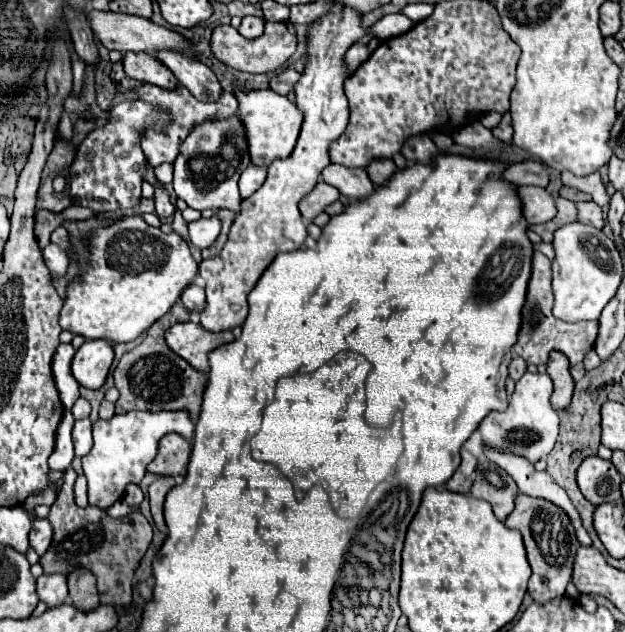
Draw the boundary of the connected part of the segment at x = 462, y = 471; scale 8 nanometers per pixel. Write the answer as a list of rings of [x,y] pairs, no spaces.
[[[462,448],[462,462],[458,466],[458,470],[452,474],[452,478],[446,482],[446,488],[452,492],[460,492],[460,494],[468,494],[470,486],[472,486],[472,474],[476,470],[476,458]]]

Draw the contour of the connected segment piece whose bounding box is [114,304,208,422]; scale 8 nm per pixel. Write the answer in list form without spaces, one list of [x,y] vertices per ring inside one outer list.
[[[174,304],[168,314],[164,314],[148,328],[144,342],[120,358],[118,366],[114,368],[114,384],[120,392],[120,398],[116,402],[116,414],[126,414],[130,410],[186,410],[190,412],[192,422],[196,422],[208,376],[204,372],[194,370],[184,358],[174,354],[164,340],[164,332],[170,326],[178,322],[188,322],[188,318],[188,310],[182,304]]]

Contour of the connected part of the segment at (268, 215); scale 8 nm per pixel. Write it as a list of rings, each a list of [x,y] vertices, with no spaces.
[[[334,6],[330,14],[312,24],[308,32],[308,66],[294,88],[296,106],[304,114],[296,148],[286,160],[274,160],[268,168],[264,184],[250,198],[240,202],[240,212],[234,216],[222,254],[200,262],[200,276],[206,282],[206,308],[202,310],[200,324],[206,330],[222,332],[242,326],[248,316],[246,298],[262,272],[278,252],[300,250],[308,238],[298,204],[316,188],[324,166],[330,162],[328,148],[348,124],[348,100],[342,88],[346,80],[346,68],[342,58],[344,52],[364,34],[366,32],[360,26],[360,14],[342,6]]]

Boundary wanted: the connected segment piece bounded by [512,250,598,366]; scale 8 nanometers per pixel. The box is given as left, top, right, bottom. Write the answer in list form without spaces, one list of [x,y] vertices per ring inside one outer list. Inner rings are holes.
[[[538,250],[532,254],[532,274],[528,280],[528,292],[526,292],[526,302],[522,306],[522,322],[520,322],[520,332],[518,340],[512,346],[512,350],[522,356],[528,364],[546,364],[548,354],[552,350],[560,350],[568,356],[570,366],[578,364],[584,360],[584,356],[594,350],[594,342],[598,338],[598,322],[578,322],[578,324],[568,324],[562,320],[556,320],[552,316],[554,295],[552,291],[552,266],[551,261]]]

